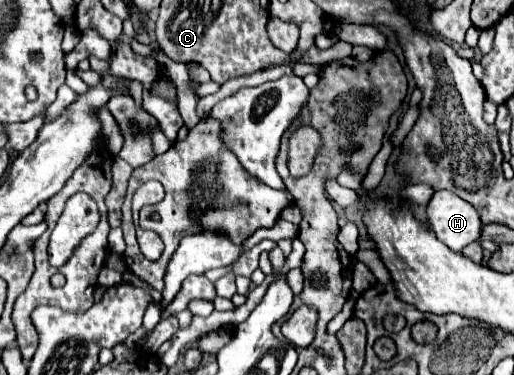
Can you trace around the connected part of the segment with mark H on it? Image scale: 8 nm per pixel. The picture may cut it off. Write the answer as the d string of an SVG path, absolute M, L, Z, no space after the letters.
M436 191L428 203L428 223L436 237L454 251L480 239L480 213L450 191Z

